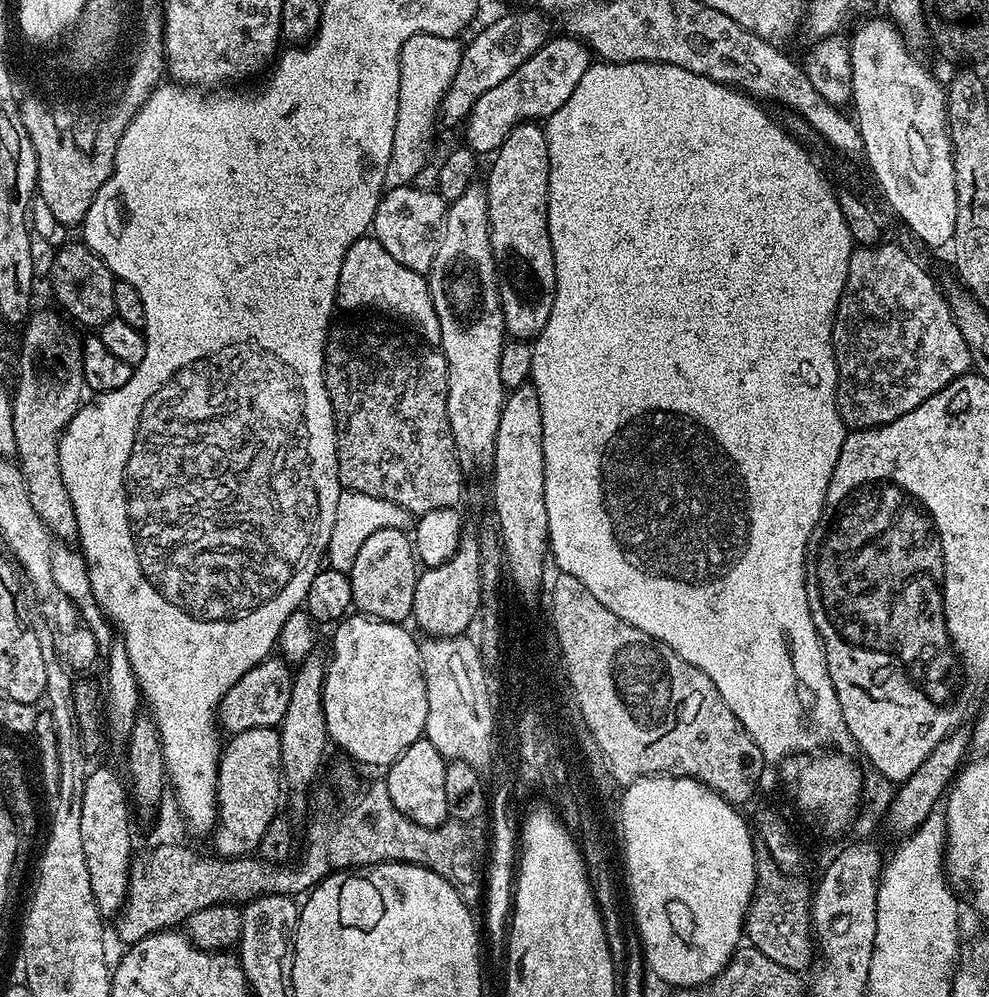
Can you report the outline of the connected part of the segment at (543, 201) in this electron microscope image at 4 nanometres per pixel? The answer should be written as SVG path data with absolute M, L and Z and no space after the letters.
M536 122L517 124L504 139L502 146L496 149L491 160L492 169L488 172L488 180L486 179L488 229L492 253L504 279L500 286L500 309L504 315L504 330L509 337L531 341L539 336L546 326L546 318L550 318L556 293L554 254L548 233L548 147L543 127Z

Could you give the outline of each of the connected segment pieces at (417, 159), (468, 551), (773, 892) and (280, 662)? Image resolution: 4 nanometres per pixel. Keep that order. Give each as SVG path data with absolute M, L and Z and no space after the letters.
M423 32L410 38L400 51L400 89L398 90L398 118L394 126L394 146L390 166L386 166L385 185L403 188L424 168L428 160L428 139L432 136L432 123L437 123L444 96L450 91L452 80L460 66L462 44L448 34Z
M472 526L460 532L458 550L442 566L424 568L417 575L411 619L428 636L463 636L472 619L481 611L480 603L480 541Z
M758 844L755 845L754 850L755 856L755 876L756 876L756 889L752 892L752 903L748 905L748 915L744 917L744 936L746 937L747 943L751 945L751 947L757 948L759 952L762 954L766 954L766 958L770 958L774 962L778 962L778 966L786 966L791 972L795 972L797 974L803 973L803 968L809 967L808 959L813 959L814 956L814 936L813 933L810 931L810 925L812 922L812 892L810 891L809 885L808 888L806 885L803 884L800 880L795 880L797 877L792 874L786 874L782 869L777 867L776 863L774 862L772 855L764 845Z
M269 658L242 674L242 678L238 678L238 682L234 682L234 686L230 686L228 693L220 699L219 727L225 733L235 734L255 727L276 728L281 725L291 700L293 673L283 659Z

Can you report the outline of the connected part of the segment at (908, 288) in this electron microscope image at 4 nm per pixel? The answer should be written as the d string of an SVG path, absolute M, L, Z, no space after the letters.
M881 242L875 246L860 246L853 251L846 274L844 293L840 299L840 305L836 307L836 320L832 323L832 349L836 351L836 405L844 427L848 430L880 428L884 424L902 418L902 414L910 414L910 410L922 406L926 398L938 394L938 390L942 390L959 376L965 375L973 367L972 351L966 346L966 338L962 338L962 330L958 330L954 322L952 307L948 304L942 288L940 292L939 286L932 281L931 274L914 257L907 256L898 245L887 244L887 242Z

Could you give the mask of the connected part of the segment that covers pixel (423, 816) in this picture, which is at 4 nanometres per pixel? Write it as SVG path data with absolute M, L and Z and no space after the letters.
M421 738L415 740L387 769L386 783L394 806L398 806L406 818L418 822L418 826L437 828L449 819L445 763L444 755L429 740Z

